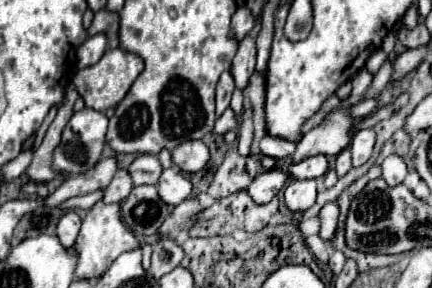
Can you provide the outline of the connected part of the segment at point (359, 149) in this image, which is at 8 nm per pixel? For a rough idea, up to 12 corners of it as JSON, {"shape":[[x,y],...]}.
{"shape":[[374,129],[354,133],[352,165],[364,165],[374,151]]}

